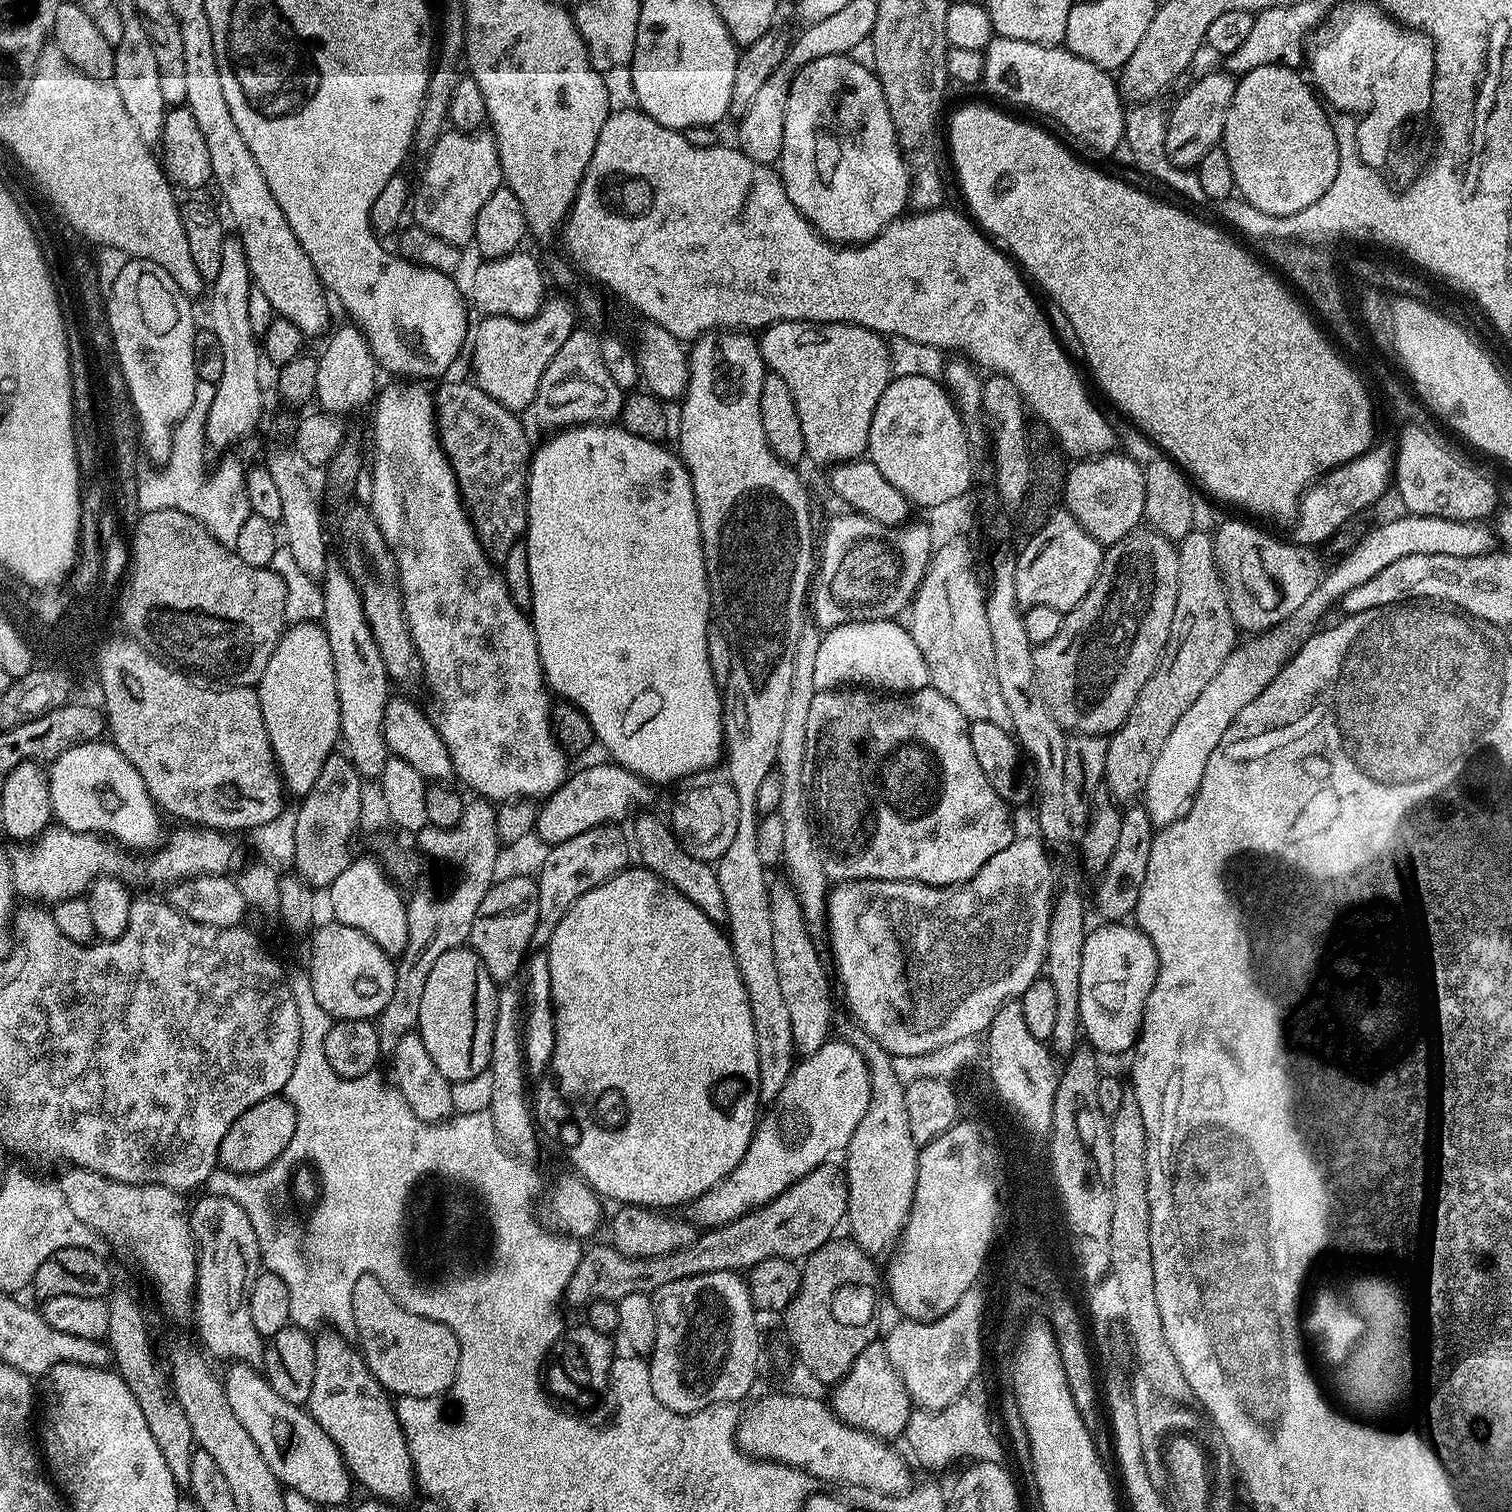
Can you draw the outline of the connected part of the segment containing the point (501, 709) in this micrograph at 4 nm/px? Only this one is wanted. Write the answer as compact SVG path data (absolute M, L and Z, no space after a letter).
M392 382L389 388L381 387L375 397L376 409L372 412L372 485L368 488L366 507L371 512L386 546L396 559L396 578L400 581L400 597L404 599L404 617L408 619L408 629L416 652L420 656L423 683L428 683L440 713L434 716L436 731L442 742L448 747L452 759L452 770L455 779L465 780L473 788L477 797L493 802L523 800L525 798L547 798L560 789L569 775L569 757L563 748L556 743L552 735L552 718L550 715L550 689L544 678L544 667L538 654L538 642L532 629L532 621L526 615L525 609L518 607L512 600L510 590L504 581L504 573L490 559L476 534L464 498L460 495L460 487L452 464L448 460L444 448L440 445L440 433L436 430L436 406L431 391L419 388L416 382Z

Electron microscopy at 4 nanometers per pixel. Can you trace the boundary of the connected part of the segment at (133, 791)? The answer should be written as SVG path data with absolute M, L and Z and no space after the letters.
M89 742L66 749L51 761L48 785L52 811L63 827L75 832L107 834L117 845L128 850L152 850L161 843L161 809L148 793L142 774L138 774L138 770L115 744Z

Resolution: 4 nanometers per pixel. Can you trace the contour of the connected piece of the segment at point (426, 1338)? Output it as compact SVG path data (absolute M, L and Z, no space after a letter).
M360 1276L352 1287L352 1314L350 1323L356 1327L356 1336L360 1339L359 1351L372 1376L389 1393L401 1396L444 1396L449 1391L456 1377L460 1361L458 1338L452 1331L432 1319L431 1316L419 1316L401 1306L382 1286L376 1276Z

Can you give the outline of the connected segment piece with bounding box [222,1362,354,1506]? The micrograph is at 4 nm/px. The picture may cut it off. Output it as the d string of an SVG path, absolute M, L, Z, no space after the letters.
M232 1362L227 1368L228 1373L222 1376L226 1402L230 1402L230 1410L234 1410L246 1434L254 1438L258 1454L266 1458L266 1466L270 1466L276 1479L285 1489L302 1494L315 1504L342 1503L354 1489L354 1481L330 1434L301 1405L280 1397L253 1365Z

